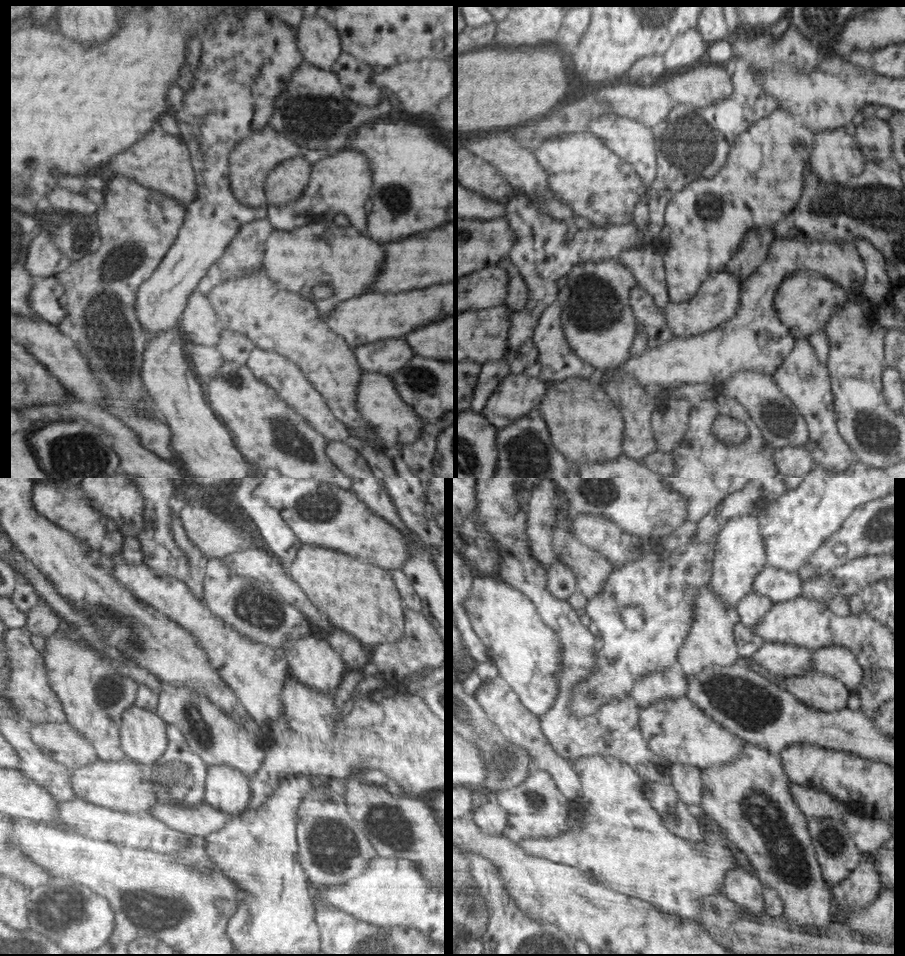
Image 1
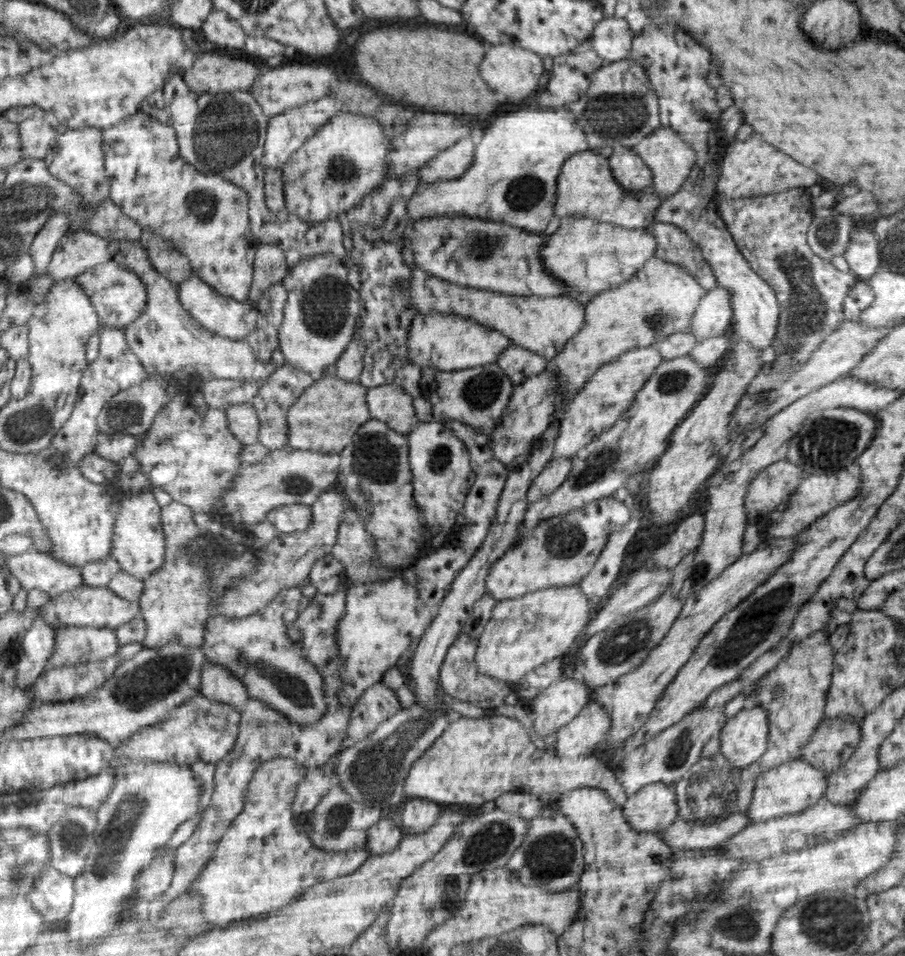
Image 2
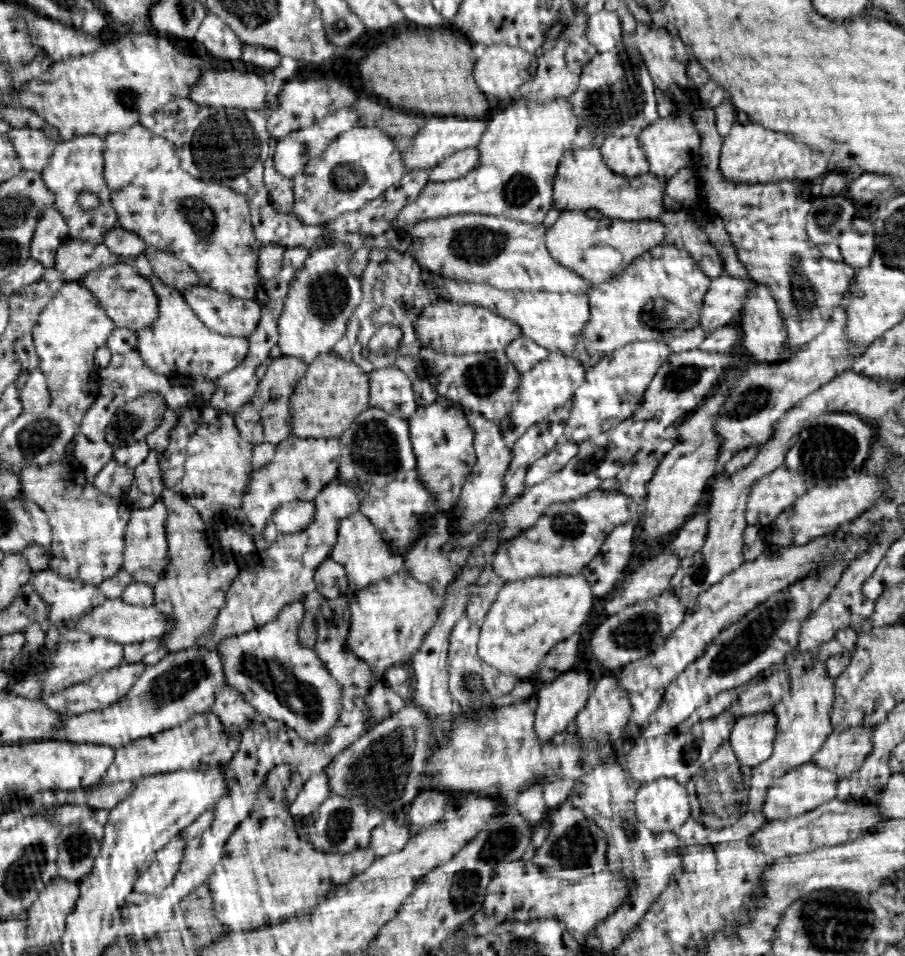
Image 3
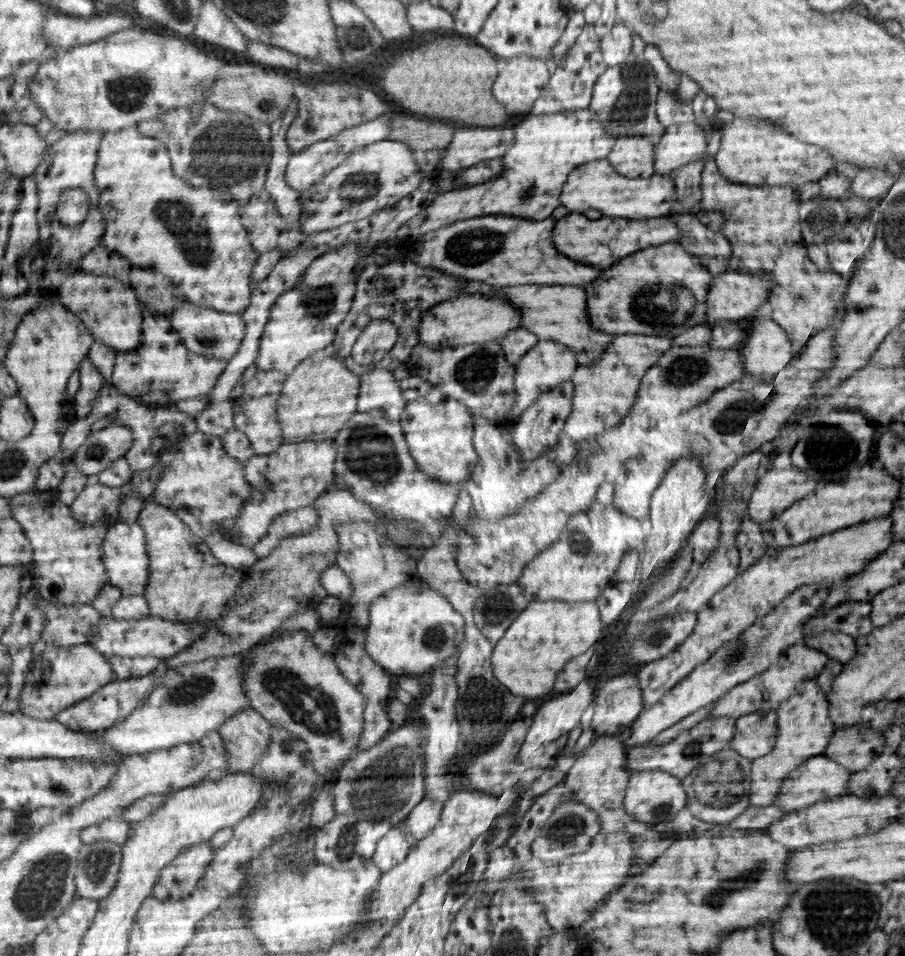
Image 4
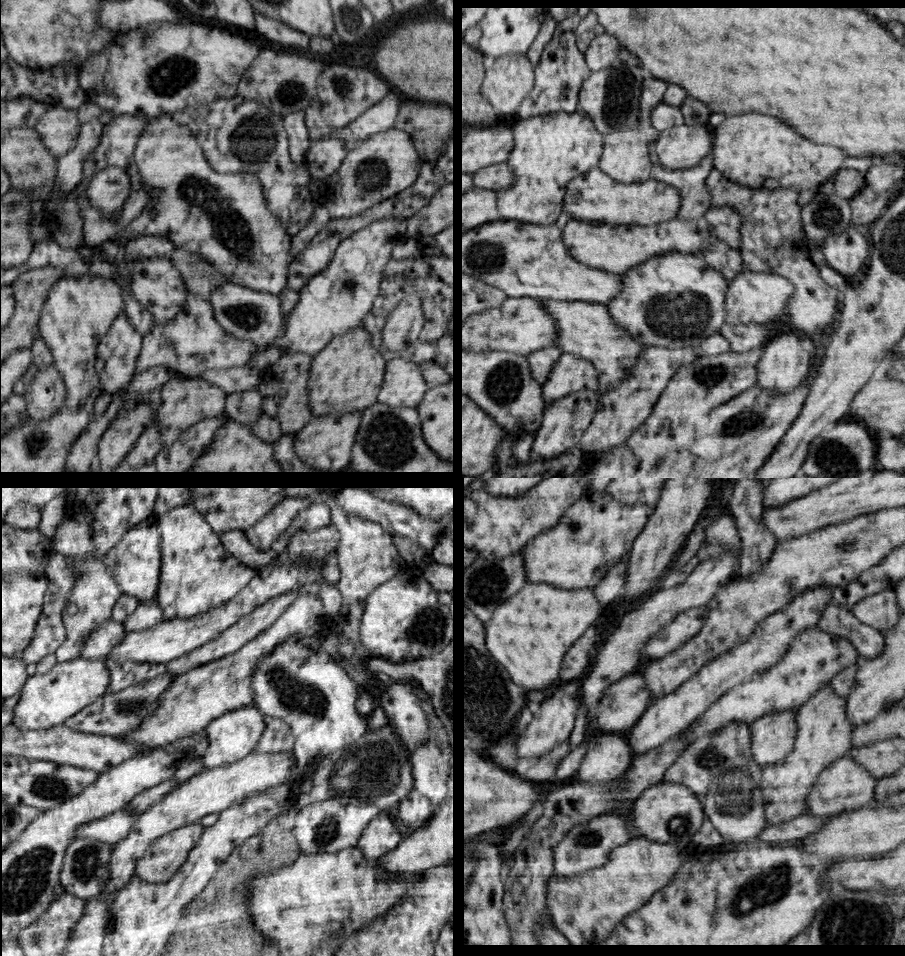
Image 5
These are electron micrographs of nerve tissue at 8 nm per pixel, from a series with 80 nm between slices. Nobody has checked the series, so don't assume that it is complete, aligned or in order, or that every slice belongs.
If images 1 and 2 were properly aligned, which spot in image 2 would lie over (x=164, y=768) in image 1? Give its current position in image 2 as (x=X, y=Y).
(x=722, y=776)

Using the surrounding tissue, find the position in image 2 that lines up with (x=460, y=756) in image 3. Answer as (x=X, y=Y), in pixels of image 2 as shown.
(x=448, y=763)

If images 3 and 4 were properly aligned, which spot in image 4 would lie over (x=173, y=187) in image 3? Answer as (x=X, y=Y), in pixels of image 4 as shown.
(x=164, y=192)

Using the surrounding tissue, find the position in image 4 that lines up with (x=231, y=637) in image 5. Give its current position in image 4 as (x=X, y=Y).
(x=229, y=638)

